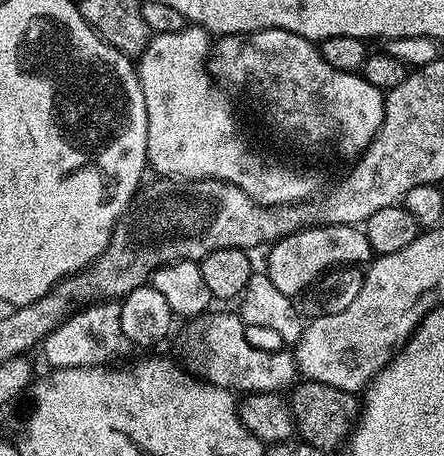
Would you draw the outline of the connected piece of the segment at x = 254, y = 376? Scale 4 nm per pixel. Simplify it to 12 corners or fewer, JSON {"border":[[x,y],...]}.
{"border":[[219,311],[187,335],[187,359],[232,393],[295,386],[290,350],[247,340],[238,314]]}

